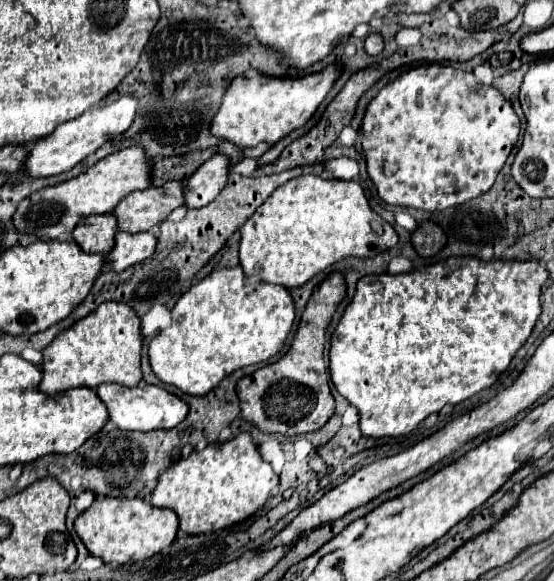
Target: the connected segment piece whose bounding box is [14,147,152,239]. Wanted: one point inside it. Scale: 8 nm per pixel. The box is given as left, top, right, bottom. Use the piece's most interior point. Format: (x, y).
(50, 212)

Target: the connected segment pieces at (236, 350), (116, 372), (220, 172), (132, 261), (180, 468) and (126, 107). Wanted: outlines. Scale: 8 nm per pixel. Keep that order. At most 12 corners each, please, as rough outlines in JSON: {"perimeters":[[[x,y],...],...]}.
{"perimeters":[[[218,267],[150,341],[152,371],[206,395],[278,355],[286,287]],[[102,303],[42,351],[40,391],[142,381],[140,319]],[[214,155],[186,179],[186,207],[212,203],[228,185],[232,161]],[[120,231],[106,267],[124,271],[152,257],[158,239],[150,231]],[[250,433],[162,473],[152,505],[202,535],[252,517],[278,475]],[[138,99],[92,107],[38,139],[34,177],[70,171],[134,123]]]}

